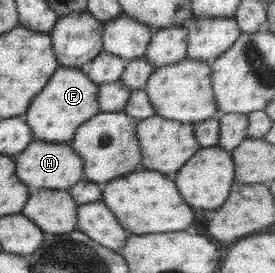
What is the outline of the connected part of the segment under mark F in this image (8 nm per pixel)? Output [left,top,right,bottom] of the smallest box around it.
[26,66,101,144]

